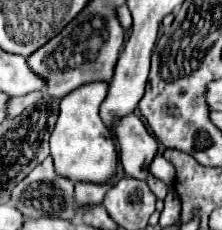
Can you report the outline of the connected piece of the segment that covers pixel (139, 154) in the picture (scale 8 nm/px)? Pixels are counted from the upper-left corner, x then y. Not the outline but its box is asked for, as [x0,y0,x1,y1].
[112,113,168,199]

